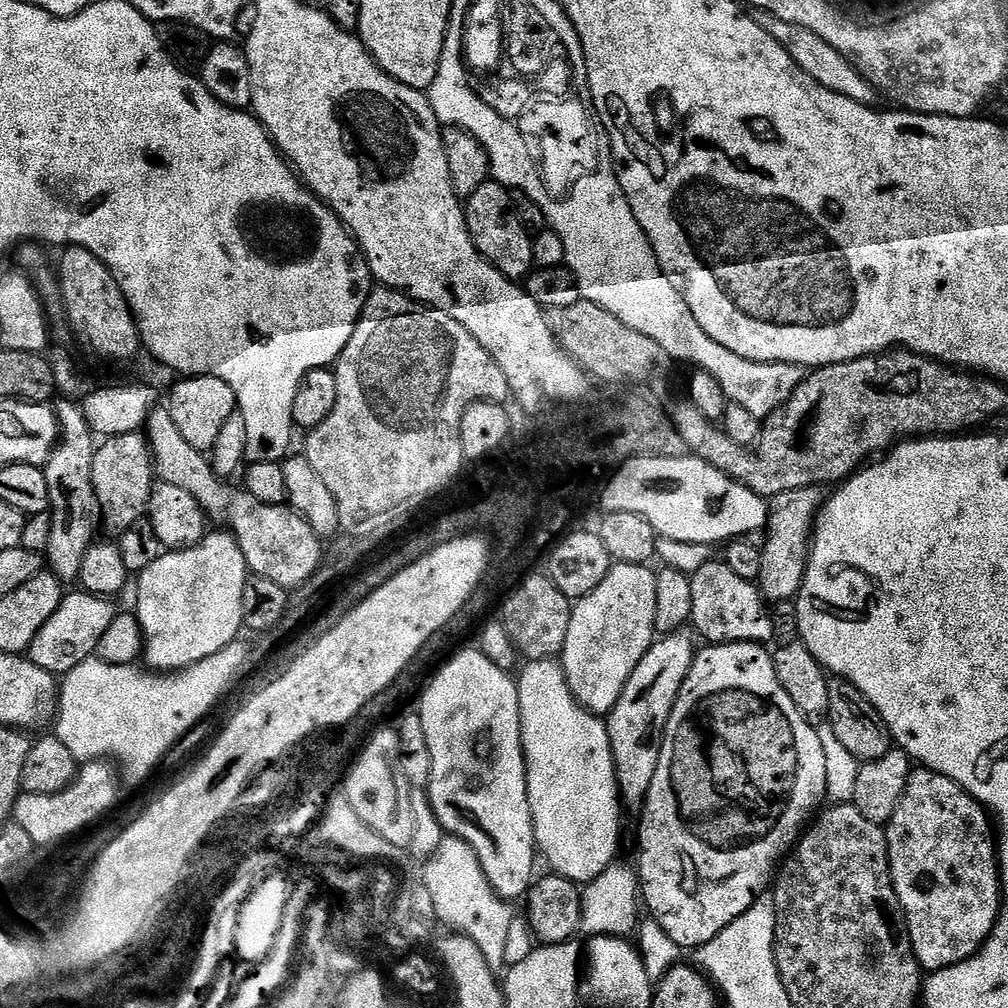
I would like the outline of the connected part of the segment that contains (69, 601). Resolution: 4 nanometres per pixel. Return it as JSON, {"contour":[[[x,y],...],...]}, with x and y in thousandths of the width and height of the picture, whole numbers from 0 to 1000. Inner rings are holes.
{"contour":[[[82,585],[68,586],[63,592],[63,596],[58,601],[58,605],[54,605],[54,609],[50,609],[46,621],[42,621],[42,625],[38,625],[38,629],[34,629],[34,637],[30,637],[27,645],[28,654],[34,657],[34,661],[42,661],[42,665],[53,669],[63,669],[73,665],[73,661],[77,661],[77,657],[85,657],[95,651],[95,642],[97,637],[101,637],[101,629],[105,629],[105,621],[109,621],[109,617],[113,617],[113,613],[117,609],[117,603],[114,603],[112,596],[106,591],[91,591],[88,587]]]}

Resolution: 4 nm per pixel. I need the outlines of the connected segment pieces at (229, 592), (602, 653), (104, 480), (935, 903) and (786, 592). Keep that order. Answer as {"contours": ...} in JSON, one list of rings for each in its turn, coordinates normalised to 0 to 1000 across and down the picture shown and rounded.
{"contours":[[[[225,526],[207,527],[195,540],[185,544],[164,547],[145,565],[138,568],[135,579],[135,603],[133,610],[143,626],[141,655],[148,664],[167,669],[172,665],[187,663],[189,659],[208,653],[235,634],[242,623],[240,613],[240,581],[244,581],[246,559]]],[[[608,559],[606,565],[593,577],[593,581],[576,595],[570,596],[565,613],[563,630],[556,650],[556,659],[560,671],[566,683],[567,691],[579,702],[592,709],[600,709],[607,705],[616,690],[625,669],[632,663],[643,644],[652,634],[649,621],[649,601],[653,601],[653,585],[651,584],[651,567],[638,560]]],[[[138,428],[106,434],[93,450],[91,478],[102,527],[118,530],[133,522],[133,518],[144,515],[153,479],[151,445],[146,436]]],[[[909,764],[901,772],[899,784],[891,796],[891,804],[887,804],[885,813],[879,818],[879,828],[881,831],[881,858],[885,868],[885,881],[889,884],[889,890],[893,893],[895,912],[899,918],[901,933],[905,937],[905,944],[909,948],[909,953],[913,955],[914,961],[918,965],[924,966],[962,950],[980,934],[980,929],[986,923],[988,913],[992,909],[992,898],[994,896],[994,890],[992,890],[994,878],[990,856],[990,833],[986,828],[985,814],[982,813],[976,799],[971,798],[957,782],[950,780],[942,772],[938,772],[930,766]]],[[[813,483],[793,484],[777,488],[765,493],[761,497],[762,501],[762,522],[760,531],[757,533],[755,548],[755,567],[752,574],[752,586],[758,590],[759,596],[782,595],[794,590],[794,582],[798,580],[798,567],[802,563],[802,550],[804,547],[804,537],[808,531],[808,525],[812,515],[812,509],[817,503],[819,495],[818,489]]]]}

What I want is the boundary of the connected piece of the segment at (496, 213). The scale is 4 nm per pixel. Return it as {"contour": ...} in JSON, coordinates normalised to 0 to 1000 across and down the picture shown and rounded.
{"contour":[[[486,177],[481,183],[474,185],[474,188],[470,188],[470,192],[466,192],[462,196],[460,215],[472,247],[501,276],[513,280],[519,279],[530,265],[528,261],[529,235],[512,211],[509,191],[501,187],[495,178]]]}

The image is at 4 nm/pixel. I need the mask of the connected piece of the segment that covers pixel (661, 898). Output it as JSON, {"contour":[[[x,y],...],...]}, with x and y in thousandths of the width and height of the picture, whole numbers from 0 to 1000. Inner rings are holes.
{"contour":[[[745,635],[729,637],[710,637],[691,646],[687,653],[687,660],[677,677],[677,685],[667,701],[663,713],[663,722],[659,726],[659,739],[655,745],[653,767],[661,768],[667,762],[667,786],[671,790],[651,790],[645,788],[639,794],[635,810],[635,857],[633,856],[633,876],[638,900],[646,912],[651,913],[668,932],[676,942],[693,942],[703,937],[728,911],[740,907],[744,899],[767,880],[772,858],[786,844],[791,833],[799,824],[800,818],[811,809],[812,803],[818,797],[821,781],[819,780],[819,748],[815,736],[812,732],[810,722],[784,696],[784,688],[776,685],[776,677],[772,677],[767,648],[761,647],[759,640]]]}

